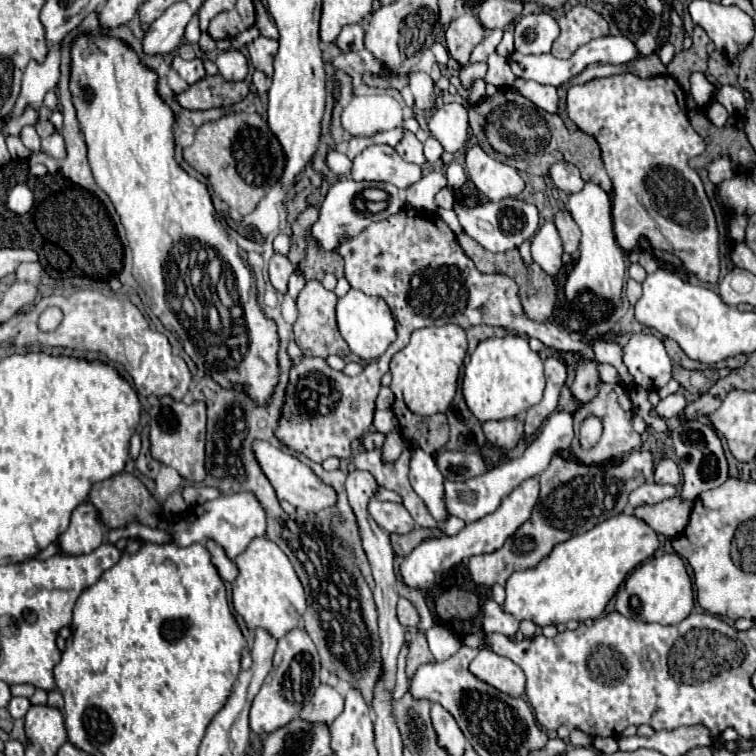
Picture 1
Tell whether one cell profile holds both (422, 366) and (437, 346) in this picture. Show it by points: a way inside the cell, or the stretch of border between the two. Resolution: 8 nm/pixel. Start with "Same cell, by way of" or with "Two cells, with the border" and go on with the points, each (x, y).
Same cell, by way of (433, 358)

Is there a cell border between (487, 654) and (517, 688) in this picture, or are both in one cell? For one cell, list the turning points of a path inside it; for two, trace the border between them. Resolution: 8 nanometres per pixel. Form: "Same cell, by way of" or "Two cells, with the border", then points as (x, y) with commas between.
Same cell, by way of (497, 675)

